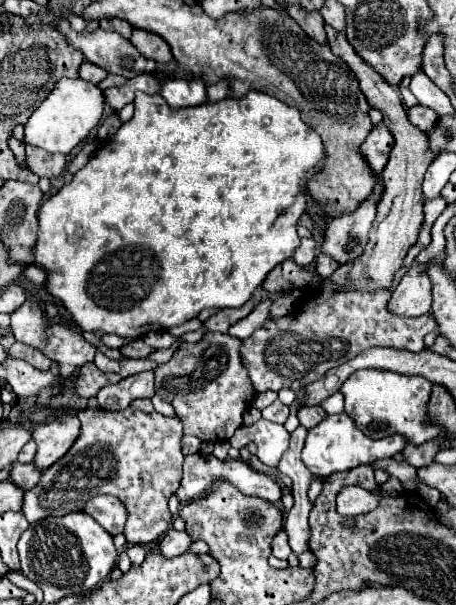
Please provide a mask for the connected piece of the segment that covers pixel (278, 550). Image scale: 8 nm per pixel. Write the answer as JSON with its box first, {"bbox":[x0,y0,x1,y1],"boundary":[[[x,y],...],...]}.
{"bbox":[273,531,291,559],"boundary":[[[279,531],[279,535],[275,535],[275,539],[273,539],[273,555],[279,557],[279,559],[287,559],[291,555],[291,547],[287,543],[285,531]]]}

